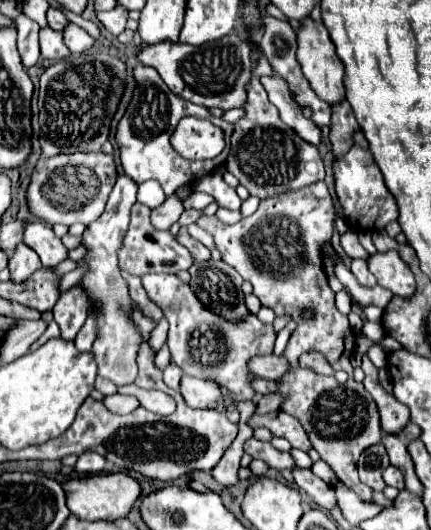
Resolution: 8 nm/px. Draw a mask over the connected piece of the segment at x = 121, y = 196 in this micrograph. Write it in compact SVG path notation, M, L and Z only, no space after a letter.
M118 175L104 213L94 223L90 223L82 235L82 243L88 247L88 255L84 261L90 265L90 271L84 275L82 285L88 291L92 303L98 305L102 303L102 307L98 309L100 337L94 343L94 359L98 363L98 375L114 381L116 385L134 383L138 373L136 351L140 345L140 335L136 335L136 329L128 319L128 311L130 311L128 285L120 277L120 267L116 259L116 251L120 249L124 231L128 231L130 207L136 203L136 193L138 193L138 185L128 175Z

